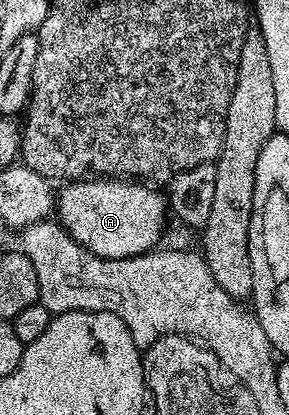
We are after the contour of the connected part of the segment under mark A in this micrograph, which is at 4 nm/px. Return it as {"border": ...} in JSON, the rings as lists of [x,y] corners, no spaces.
{"border":[[[93,177],[68,182],[62,189],[55,197],[56,216],[65,230],[95,255],[111,259],[140,257],[158,244],[165,229],[165,213],[167,217],[167,197],[157,190],[160,188],[137,179]]]}

